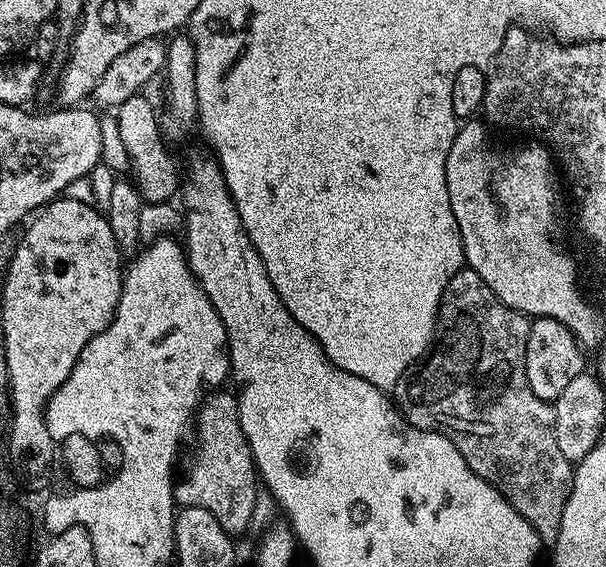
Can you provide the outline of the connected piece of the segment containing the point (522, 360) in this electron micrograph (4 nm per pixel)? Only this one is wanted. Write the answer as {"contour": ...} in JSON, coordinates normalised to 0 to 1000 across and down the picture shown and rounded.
{"contour":[[[762,474],[756,481],[749,481],[749,489],[743,489],[733,520],[726,527],[726,547],[719,552],[719,578],[713,584],[711,607],[691,633],[685,633],[668,651],[660,670],[653,674],[650,709],[660,730],[673,741],[678,753],[688,753],[698,760],[729,760],[756,792],[756,799],[762,799],[769,820],[776,820],[776,827],[782,827],[782,834],[789,841],[795,841],[809,855],[815,855],[815,862],[822,862],[822,869],[828,869],[828,877],[835,877],[835,884],[842,884],[848,899],[861,912],[868,912],[868,919],[875,919],[875,926],[888,940],[893,959],[909,961],[917,956],[921,933],[927,933],[927,898],[934,898],[934,884],[941,877],[947,818],[934,806],[927,806],[927,792],[921,792],[921,776],[914,772],[913,713],[903,704],[888,700],[868,672],[868,594],[871,593],[873,568],[873,557],[860,556],[847,541],[837,541],[809,511],[802,496],[795,496],[795,489],[789,489],[789,481],[782,481],[777,474]]]}

